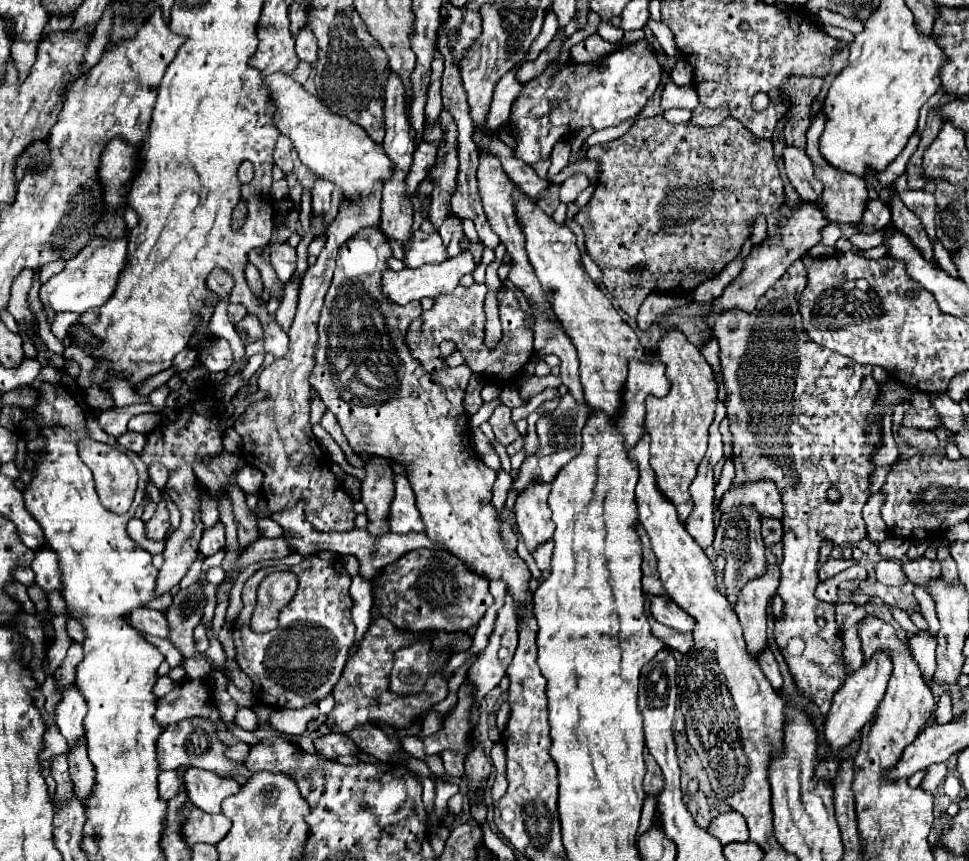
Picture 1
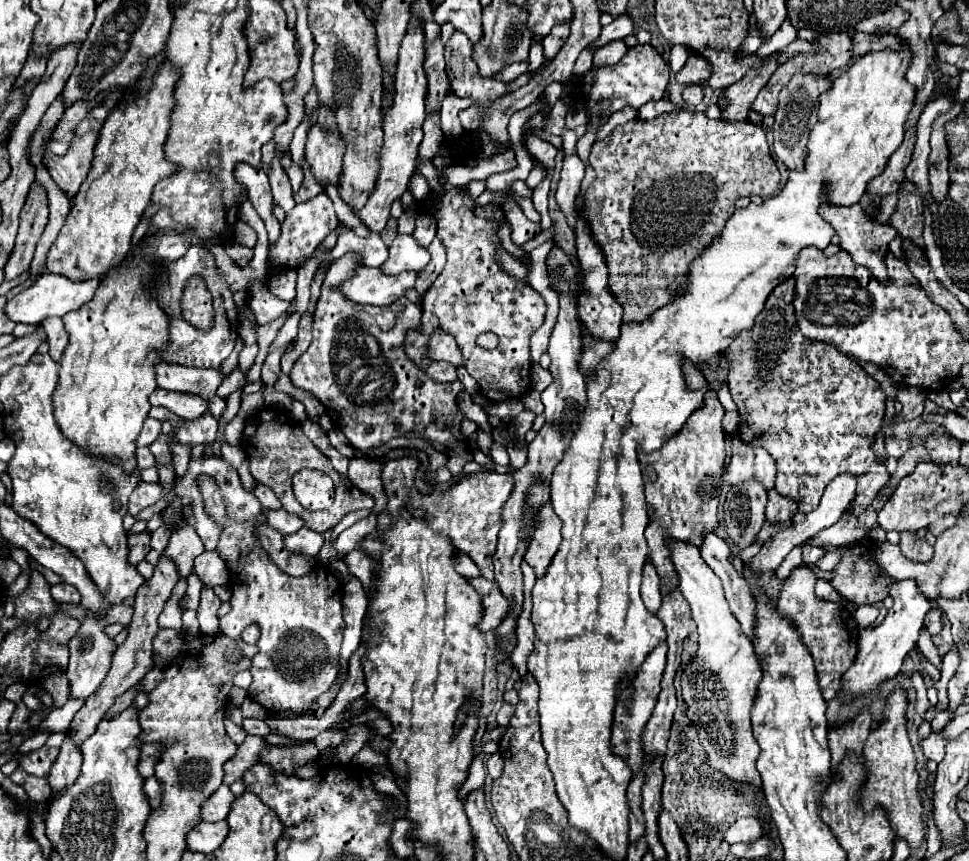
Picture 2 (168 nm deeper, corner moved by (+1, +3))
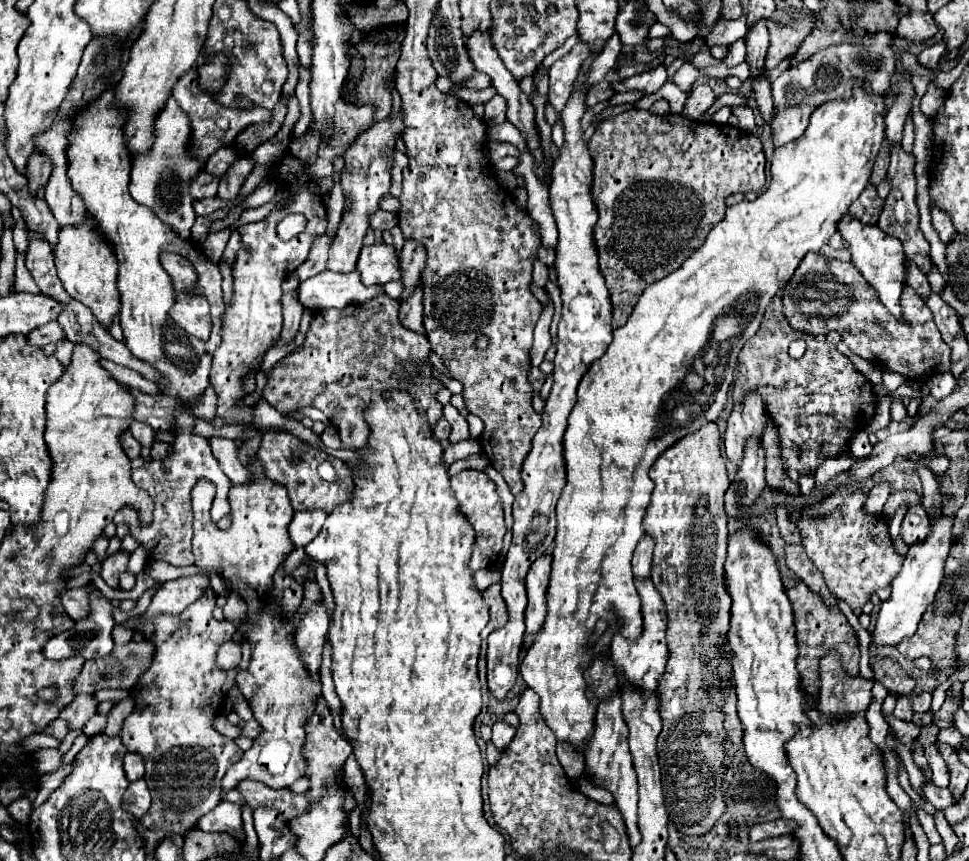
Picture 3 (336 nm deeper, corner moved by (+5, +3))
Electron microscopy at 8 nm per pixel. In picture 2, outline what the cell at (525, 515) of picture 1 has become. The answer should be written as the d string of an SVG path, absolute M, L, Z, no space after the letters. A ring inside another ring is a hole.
M550 502L542 504L536 516L536 528L534 528L532 540L524 554L524 560L534 568L536 576L542 576L546 572L552 556L556 554L562 540L560 528L562 528L562 522L554 514L552 504Z

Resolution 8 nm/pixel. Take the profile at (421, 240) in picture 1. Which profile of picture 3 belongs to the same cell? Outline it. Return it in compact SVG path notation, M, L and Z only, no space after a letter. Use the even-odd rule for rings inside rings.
M388 244L364 246L360 250L356 270L360 270L362 284L366 286L398 280L398 254Z

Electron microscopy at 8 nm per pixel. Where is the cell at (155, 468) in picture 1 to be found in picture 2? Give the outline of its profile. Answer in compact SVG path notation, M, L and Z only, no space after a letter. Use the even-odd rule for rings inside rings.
M136 448L136 460L138 460L138 468L140 470L156 466L156 458L148 448Z

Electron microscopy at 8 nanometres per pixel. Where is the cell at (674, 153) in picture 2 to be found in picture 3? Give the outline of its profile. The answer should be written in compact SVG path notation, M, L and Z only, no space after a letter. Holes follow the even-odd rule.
M628 110L624 114L612 116L608 120L604 120L596 132L592 134L590 142L590 154L594 160L594 182L592 182L592 202L598 210L598 222L594 226L594 242L596 242L596 250L598 250L598 264L600 264L600 272L604 276L606 288L610 292L610 302L612 302L612 328L620 328L622 324L626 324L634 304L638 302L638 296L644 292L644 288L648 284L654 284L658 280L662 280L664 276L668 276L670 272L674 272L676 268L680 268L680 264L706 240L708 232L714 228L714 224L718 224L724 218L724 200L734 194L734 192L760 192L766 184L766 176L764 176L764 152L762 152L762 144L760 140L744 130L736 130L730 124L724 126L716 126L716 124L696 124L696 122L686 122L680 120L678 124L672 122L668 116L654 116L648 110Z

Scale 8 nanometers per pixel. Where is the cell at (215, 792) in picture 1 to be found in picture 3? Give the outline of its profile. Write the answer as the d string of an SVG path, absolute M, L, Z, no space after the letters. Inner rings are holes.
M222 800L210 814L202 816L202 820L198 822L198 828L206 832L226 832L236 842L246 838L242 828L242 818L240 818L240 806L228 800Z

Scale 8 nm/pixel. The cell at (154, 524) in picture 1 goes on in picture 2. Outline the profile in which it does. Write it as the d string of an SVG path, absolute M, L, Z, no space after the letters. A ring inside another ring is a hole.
M150 532L130 534L128 540L130 540L130 562L138 564L150 552Z

